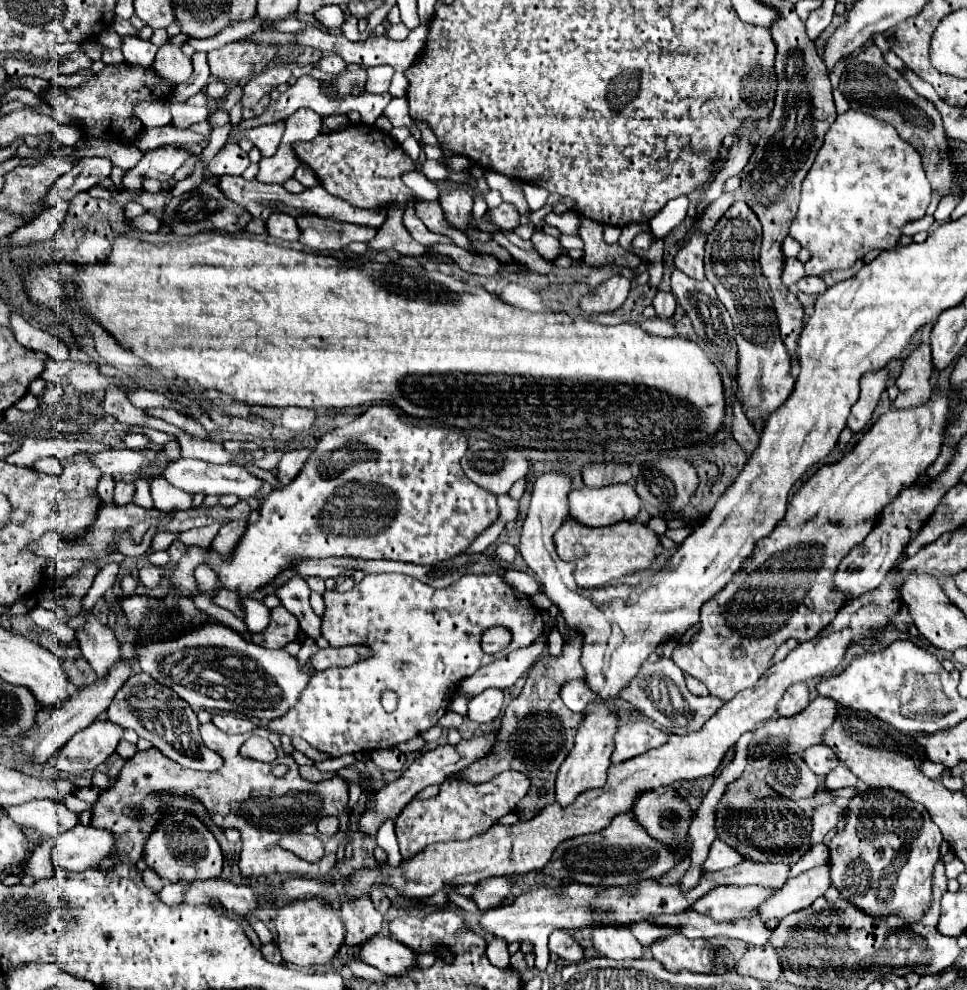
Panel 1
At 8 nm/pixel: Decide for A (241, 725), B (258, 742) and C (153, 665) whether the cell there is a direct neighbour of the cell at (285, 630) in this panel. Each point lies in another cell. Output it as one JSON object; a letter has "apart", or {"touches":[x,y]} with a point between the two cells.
{"A":"apart","B":"apart","C":{"touches":[266,646]}}

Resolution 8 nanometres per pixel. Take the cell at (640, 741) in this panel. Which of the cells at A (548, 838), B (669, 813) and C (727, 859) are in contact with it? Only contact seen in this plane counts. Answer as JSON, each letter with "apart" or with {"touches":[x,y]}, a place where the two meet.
{"A":{"touches":[645,752]},"B":"apart","C":"apart"}

